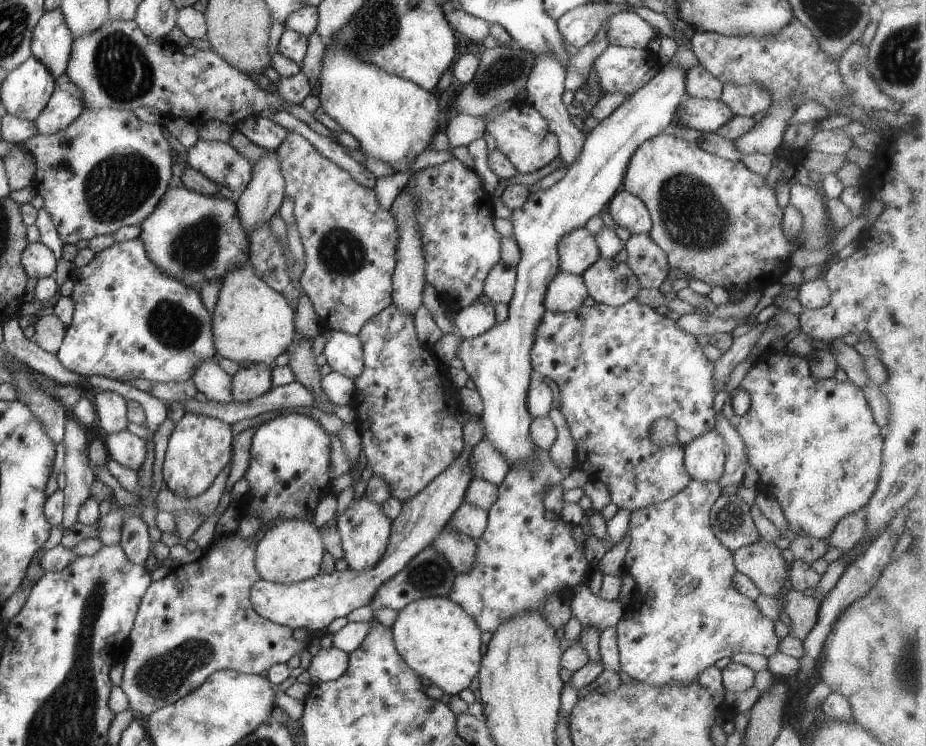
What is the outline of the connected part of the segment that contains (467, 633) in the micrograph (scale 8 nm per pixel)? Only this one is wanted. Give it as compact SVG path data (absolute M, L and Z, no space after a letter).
M445 597L421 598L407 604L397 612L390 630L394 650L403 662L449 697L467 689L479 670L481 632L473 618Z

